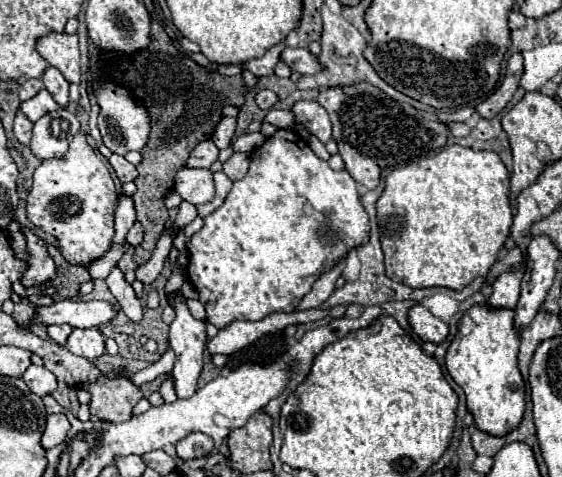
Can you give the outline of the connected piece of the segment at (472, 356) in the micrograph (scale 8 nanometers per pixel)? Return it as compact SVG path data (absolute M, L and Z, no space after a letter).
M475 305L467 313L475 327L465 337L457 335L449 345L445 355L447 371L465 391L467 411L473 415L475 427L483 433L503 437L519 427L525 411L525 383L517 367L519 333L513 327L513 311Z

